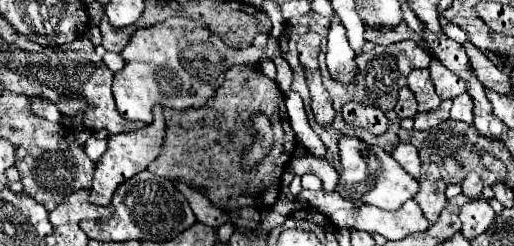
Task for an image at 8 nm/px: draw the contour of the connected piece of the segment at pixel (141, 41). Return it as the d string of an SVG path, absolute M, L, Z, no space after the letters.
M169 18L165 24L155 24L149 28L141 28L135 30L127 42L127 46L119 52L121 58L125 60L125 66L113 74L113 98L117 104L117 110L123 118L127 120L141 120L145 124L149 124L153 120L151 116L151 108L153 104L161 104L163 108L173 108L173 110L187 110L193 106L203 106L217 90L217 86L221 86L223 78L225 78L225 70L229 70L229 66L235 64L255 64L259 62L259 58L267 56L273 58L275 46L277 42L273 38L269 38L265 48L245 48L245 50L235 50L229 48L221 42L221 38L217 38L215 34L211 34L205 26L203 28L195 28L197 24L191 20L183 20L183 18Z

